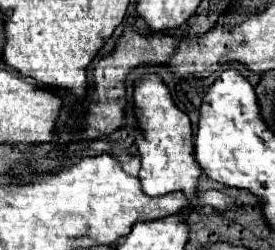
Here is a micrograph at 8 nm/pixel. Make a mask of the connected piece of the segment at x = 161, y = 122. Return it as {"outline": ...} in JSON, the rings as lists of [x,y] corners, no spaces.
{"outline":[[[146,73],[134,81],[134,117],[138,121],[136,147],[142,157],[140,183],[146,195],[158,197],[172,191],[184,191],[194,195],[200,177],[200,165],[194,161],[192,125],[184,111],[180,111],[170,95],[168,85],[156,73]]]}

